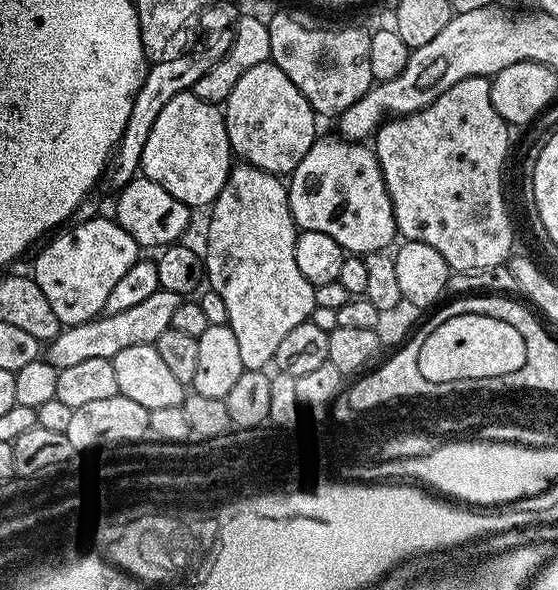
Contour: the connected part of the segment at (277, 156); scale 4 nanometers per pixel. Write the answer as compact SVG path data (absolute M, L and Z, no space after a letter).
M272 62L251 66L251 70L235 82L235 90L231 90L225 100L223 111L234 157L264 172L292 174L295 166L303 162L303 154L319 139L317 113L307 98L303 98L299 86Z

